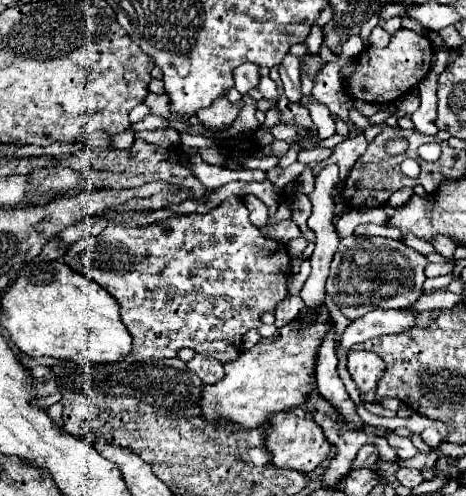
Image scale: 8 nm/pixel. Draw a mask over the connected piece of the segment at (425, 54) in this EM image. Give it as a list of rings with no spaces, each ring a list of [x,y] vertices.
[[[399,28],[391,36],[391,42],[387,48],[367,46],[355,58],[357,68],[347,80],[343,80],[343,88],[353,100],[363,100],[363,102],[373,102],[373,104],[389,104],[389,102],[395,102],[399,96],[403,96],[413,86],[417,86],[429,74],[431,60],[433,60],[431,40],[425,34],[417,34],[413,30]]]

